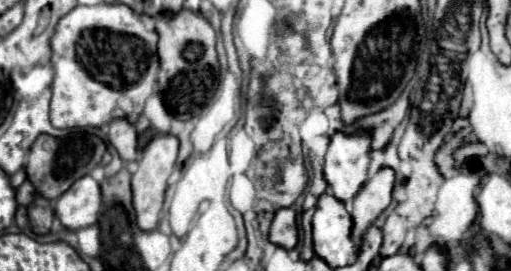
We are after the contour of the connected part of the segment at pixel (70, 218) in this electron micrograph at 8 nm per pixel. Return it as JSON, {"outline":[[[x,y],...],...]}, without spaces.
{"outline":[[[91,175],[75,181],[75,185],[55,201],[55,217],[69,231],[95,225],[99,221],[99,213],[101,191],[99,183]]]}

